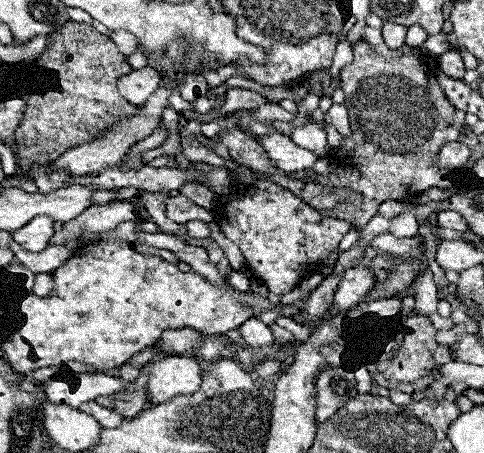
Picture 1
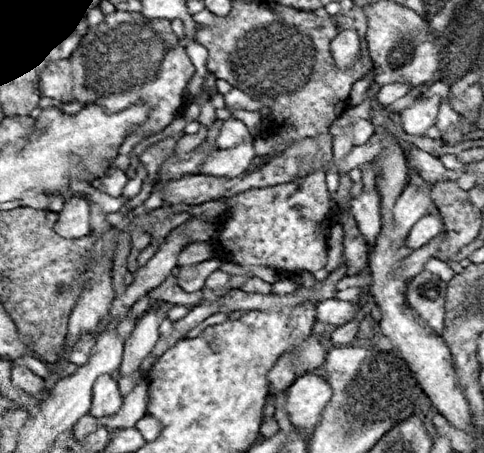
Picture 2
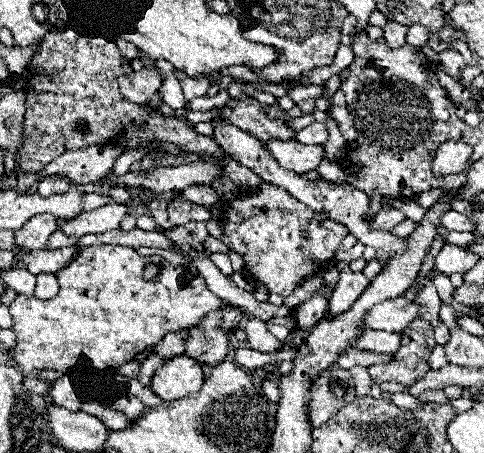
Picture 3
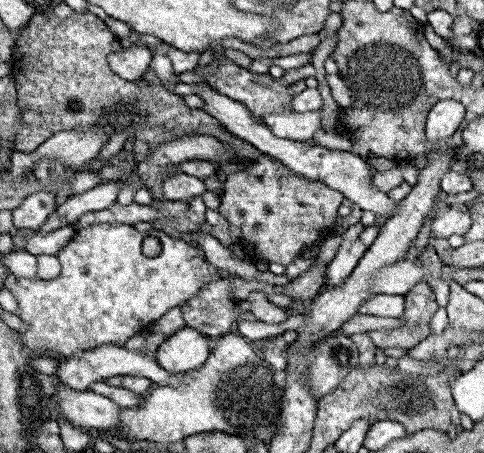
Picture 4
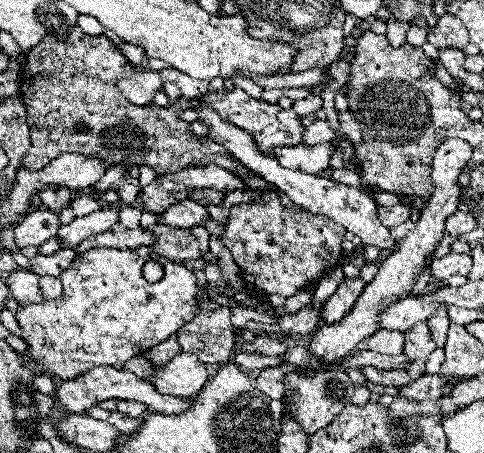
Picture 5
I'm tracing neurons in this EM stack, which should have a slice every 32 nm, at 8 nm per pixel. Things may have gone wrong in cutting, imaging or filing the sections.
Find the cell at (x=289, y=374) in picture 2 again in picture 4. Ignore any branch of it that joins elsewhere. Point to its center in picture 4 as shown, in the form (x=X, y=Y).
(x=173, y=321)

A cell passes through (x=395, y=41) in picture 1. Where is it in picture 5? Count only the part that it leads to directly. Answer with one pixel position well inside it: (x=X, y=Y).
(x=396, y=31)

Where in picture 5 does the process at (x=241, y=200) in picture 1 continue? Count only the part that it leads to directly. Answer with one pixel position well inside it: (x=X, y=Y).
(x=279, y=250)

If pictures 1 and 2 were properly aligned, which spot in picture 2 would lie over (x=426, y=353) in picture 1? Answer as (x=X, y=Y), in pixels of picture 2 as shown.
(x=466, y=205)

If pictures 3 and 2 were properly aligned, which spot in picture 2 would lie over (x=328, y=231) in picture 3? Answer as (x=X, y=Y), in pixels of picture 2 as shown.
(x=311, y=188)

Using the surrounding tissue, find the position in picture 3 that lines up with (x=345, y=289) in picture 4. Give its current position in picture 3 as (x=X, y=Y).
(x=344, y=323)

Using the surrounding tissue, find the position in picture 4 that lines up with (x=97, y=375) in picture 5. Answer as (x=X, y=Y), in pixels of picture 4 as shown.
(x=101, y=353)

